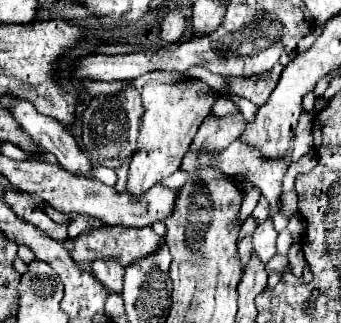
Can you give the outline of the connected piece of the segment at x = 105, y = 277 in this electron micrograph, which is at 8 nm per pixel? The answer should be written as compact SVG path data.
M96 260L96 262L92 262L92 274L110 292L116 292L116 294L122 292L122 272L124 272L124 266L120 266L116 260Z

